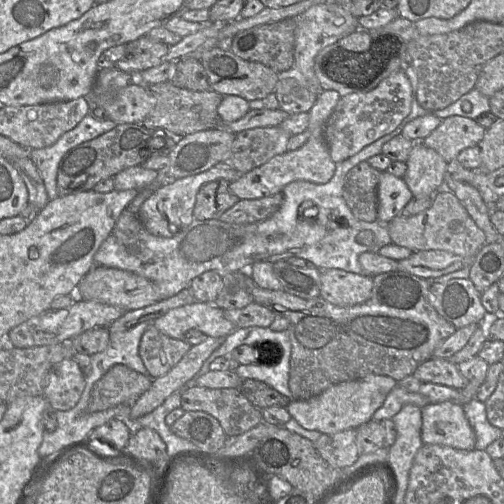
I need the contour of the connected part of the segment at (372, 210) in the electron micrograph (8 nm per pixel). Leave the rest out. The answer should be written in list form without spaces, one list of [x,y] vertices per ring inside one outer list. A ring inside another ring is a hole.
[[[362,161],[344,178],[343,198],[358,220],[368,223],[378,220],[378,187],[381,173],[367,161]]]

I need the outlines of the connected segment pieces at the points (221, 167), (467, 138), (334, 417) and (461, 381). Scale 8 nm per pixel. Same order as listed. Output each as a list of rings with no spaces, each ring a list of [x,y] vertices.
[[[223,163],[215,165],[209,170],[196,175],[180,179],[171,179],[171,181],[167,181],[158,187],[157,190],[142,203],[137,215],[148,233],[161,237],[175,236],[195,220],[193,210],[196,196],[203,185],[219,179],[225,179],[231,182],[239,175],[241,175],[239,172]]]
[[[454,115],[444,118],[422,142],[439,153],[447,163],[456,162],[462,150],[478,146],[485,131],[474,119]]]
[[[369,374],[360,379],[335,384],[307,400],[291,399],[286,409],[303,428],[322,434],[334,434],[356,429],[371,420],[374,412],[382,406],[388,393],[397,384],[398,381],[389,376]]]
[[[431,357],[421,363],[412,375],[423,382],[456,389],[463,389],[467,384],[467,380],[460,373],[458,366],[446,358]]]

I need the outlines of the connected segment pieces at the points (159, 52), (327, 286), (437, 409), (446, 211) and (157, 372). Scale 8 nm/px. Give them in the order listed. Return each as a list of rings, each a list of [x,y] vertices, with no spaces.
[[[147,36],[140,37],[126,44],[125,55],[115,64],[115,68],[131,73],[159,66],[165,61],[169,47],[167,44],[152,40]]]
[[[341,269],[322,270],[320,297],[341,307],[361,304],[367,301],[371,295],[372,277]]]
[[[445,401],[421,408],[422,442],[461,450],[475,449],[475,433],[465,416],[463,405]]]
[[[446,188],[439,190],[432,197],[432,205],[427,210],[410,217],[399,215],[388,222],[387,227],[392,243],[406,247],[413,252],[444,250],[464,258],[474,259],[482,247],[488,244],[484,232],[476,225],[465,206],[452,191]]]
[[[150,325],[139,344],[139,356],[152,379],[165,375],[190,350],[191,344],[169,337]]]

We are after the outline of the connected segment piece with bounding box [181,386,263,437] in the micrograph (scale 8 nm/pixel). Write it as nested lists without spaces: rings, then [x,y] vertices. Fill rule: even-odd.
[[[189,387],[181,393],[181,408],[186,411],[203,411],[216,418],[226,435],[237,436],[262,422],[261,410],[256,408],[238,388],[212,389]]]

